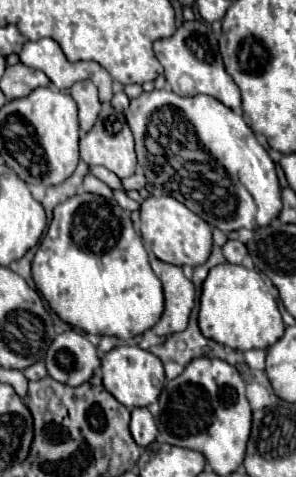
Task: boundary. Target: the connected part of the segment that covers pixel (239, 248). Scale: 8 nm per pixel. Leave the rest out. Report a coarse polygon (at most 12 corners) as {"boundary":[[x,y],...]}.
{"boundary":[[227,240],[223,254],[231,264],[241,264],[247,248],[239,240]]}

